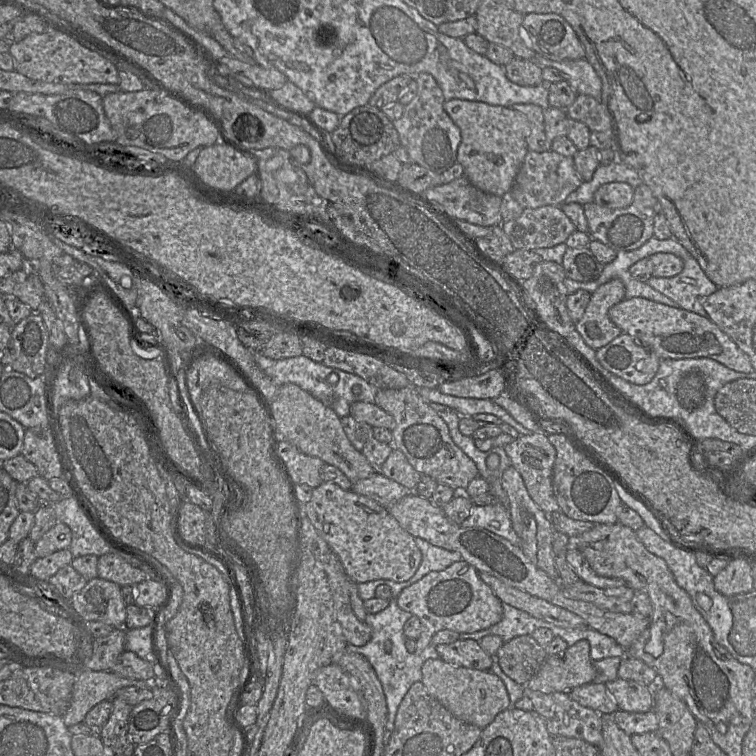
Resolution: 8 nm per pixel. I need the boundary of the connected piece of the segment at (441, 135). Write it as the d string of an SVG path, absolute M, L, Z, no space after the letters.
M420 73L413 78L417 82L417 93L404 106L402 116L392 121L400 139L399 147L393 154L402 164L414 163L442 174L456 162L461 131L444 109L446 100L435 78L429 73Z

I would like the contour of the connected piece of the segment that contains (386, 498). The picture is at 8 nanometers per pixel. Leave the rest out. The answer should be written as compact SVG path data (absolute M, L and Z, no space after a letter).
M379 471L368 478L358 480L351 490L375 500L386 508L411 493L406 487L385 477Z

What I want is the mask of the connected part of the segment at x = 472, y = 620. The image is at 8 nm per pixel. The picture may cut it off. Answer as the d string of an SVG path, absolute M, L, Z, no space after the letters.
M463 559L451 564L445 570L429 572L416 583L404 588L396 601L402 610L417 616L421 621L422 633L416 640L415 653L421 653L431 644L433 635L440 630L450 629L458 633L473 633L495 625L503 617L502 601L481 580L478 571Z

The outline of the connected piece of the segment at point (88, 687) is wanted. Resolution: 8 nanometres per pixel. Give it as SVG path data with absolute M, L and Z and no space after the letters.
M84 669L74 682L70 705L62 716L63 723L69 727L83 722L90 709L104 700L111 700L122 688L151 688L156 682L160 682L157 675L155 679L140 680L125 678L112 671Z

